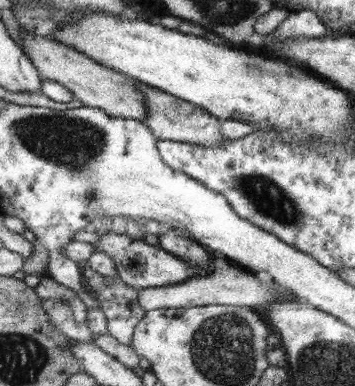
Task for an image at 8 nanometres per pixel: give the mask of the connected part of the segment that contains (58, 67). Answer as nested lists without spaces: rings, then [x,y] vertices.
[[[23,27],[19,30],[20,36],[24,39],[23,53],[32,61],[38,76],[43,81],[56,81],[59,85],[66,87],[74,95],[75,100],[82,102],[83,106],[102,109],[111,117],[129,118],[140,122],[146,120],[147,108],[144,105],[144,97],[130,81],[126,81],[126,76],[104,68],[94,59],[58,43],[51,36],[34,38],[34,31],[25,31]]]

